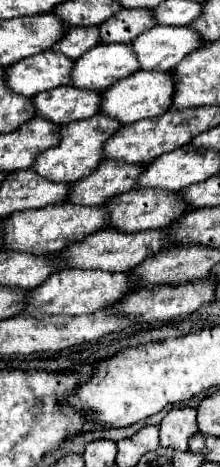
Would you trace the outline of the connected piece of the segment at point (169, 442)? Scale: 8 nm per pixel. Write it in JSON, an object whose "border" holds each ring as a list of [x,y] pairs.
{"border":[[[174,407],[160,423],[160,445],[172,449],[188,449],[188,439],[198,431],[196,409]]]}

